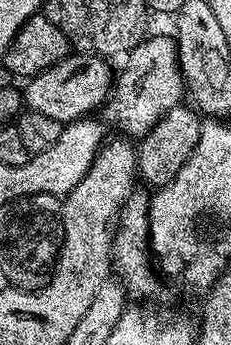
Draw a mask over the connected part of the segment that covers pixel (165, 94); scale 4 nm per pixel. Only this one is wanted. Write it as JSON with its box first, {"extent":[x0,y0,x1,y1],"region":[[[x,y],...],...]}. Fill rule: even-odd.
{"extent":[117,35,184,138],"region":[[[147,35],[128,53],[126,69],[122,72],[122,81],[117,81],[118,120],[130,136],[141,138],[156,126],[156,122],[168,110],[183,103],[184,75],[179,63],[178,46],[173,35]]]}

